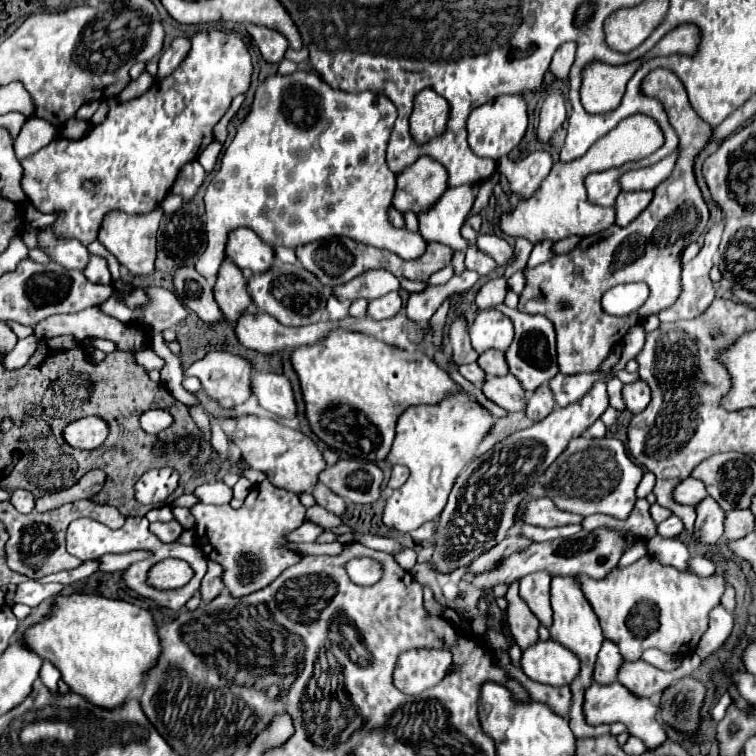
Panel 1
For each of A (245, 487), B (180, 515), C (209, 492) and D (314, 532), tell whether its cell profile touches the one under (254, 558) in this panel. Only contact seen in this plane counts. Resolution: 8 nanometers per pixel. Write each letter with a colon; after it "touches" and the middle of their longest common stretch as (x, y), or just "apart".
A: touches (249, 493)
B: touches (193, 516)
C: touches (213, 504)
D: touches (294, 530)

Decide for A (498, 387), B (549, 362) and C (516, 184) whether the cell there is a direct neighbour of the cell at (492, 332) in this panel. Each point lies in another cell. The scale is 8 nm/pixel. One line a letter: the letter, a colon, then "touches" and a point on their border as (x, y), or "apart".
A: apart
B: touches (512, 326)
C: apart

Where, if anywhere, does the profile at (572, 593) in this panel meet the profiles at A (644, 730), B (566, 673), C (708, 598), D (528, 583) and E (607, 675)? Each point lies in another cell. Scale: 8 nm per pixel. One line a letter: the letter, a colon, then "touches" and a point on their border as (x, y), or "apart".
A: touches (584, 714)
B: touches (573, 654)
C: touches (590, 605)
D: touches (550, 603)
E: touches (595, 660)

